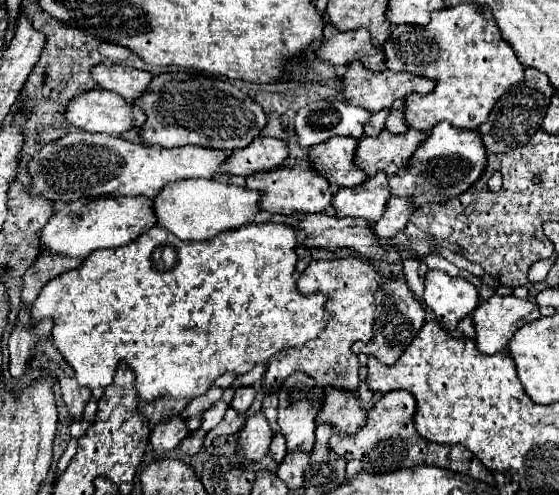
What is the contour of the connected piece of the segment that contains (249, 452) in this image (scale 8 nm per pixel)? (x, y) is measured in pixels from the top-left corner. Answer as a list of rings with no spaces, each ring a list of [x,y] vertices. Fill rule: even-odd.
[[[262,412],[248,416],[248,420],[244,422],[244,428],[240,430],[238,454],[246,460],[262,458],[268,452],[272,436],[274,436],[274,432]]]

